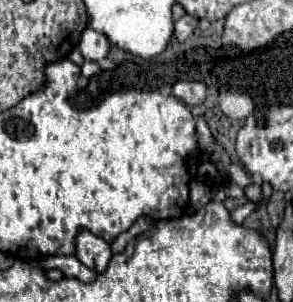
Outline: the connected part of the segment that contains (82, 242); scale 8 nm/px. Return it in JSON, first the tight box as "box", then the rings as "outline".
{"box":[76,230,112,274],"outline":[[[82,230],[76,238],[76,258],[84,266],[98,270],[98,274],[102,274],[108,268],[108,262],[112,258],[112,250],[110,250],[108,242],[104,242],[102,238],[94,236],[88,230]]]}

